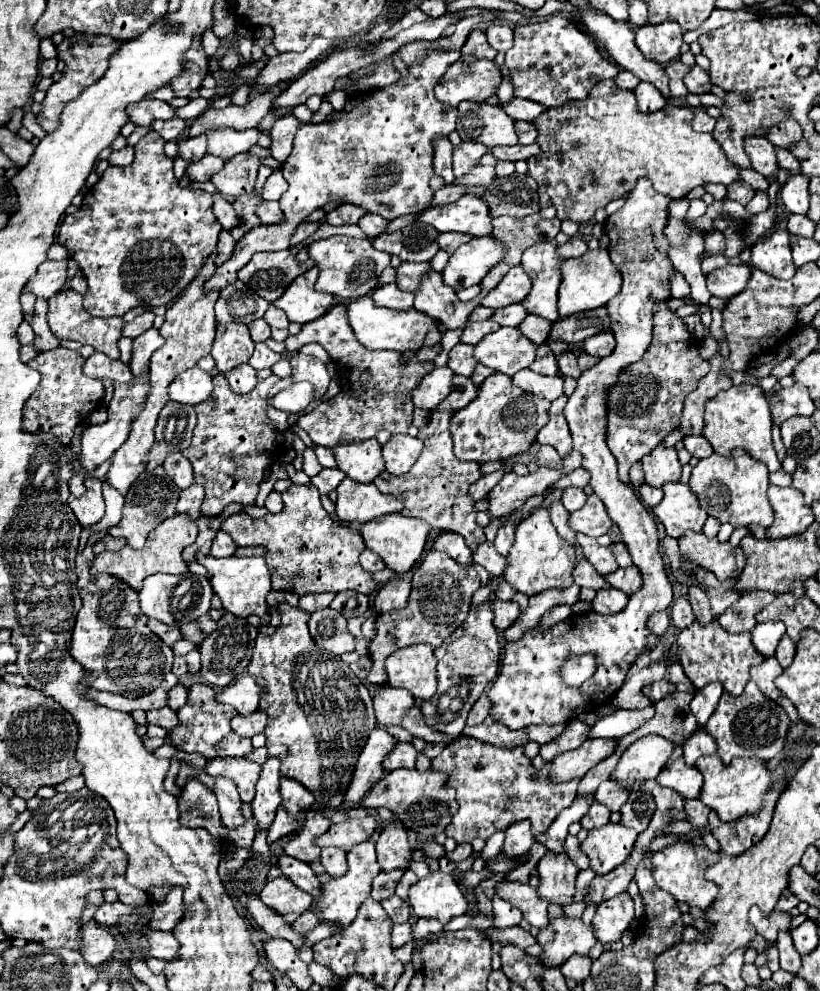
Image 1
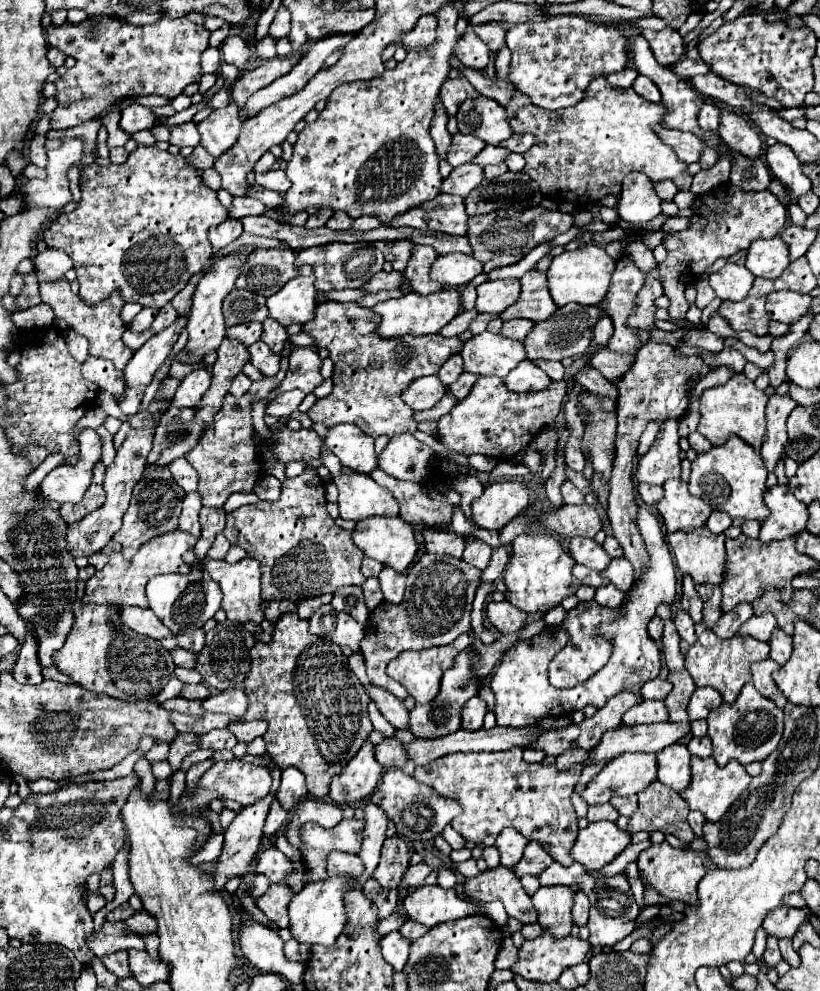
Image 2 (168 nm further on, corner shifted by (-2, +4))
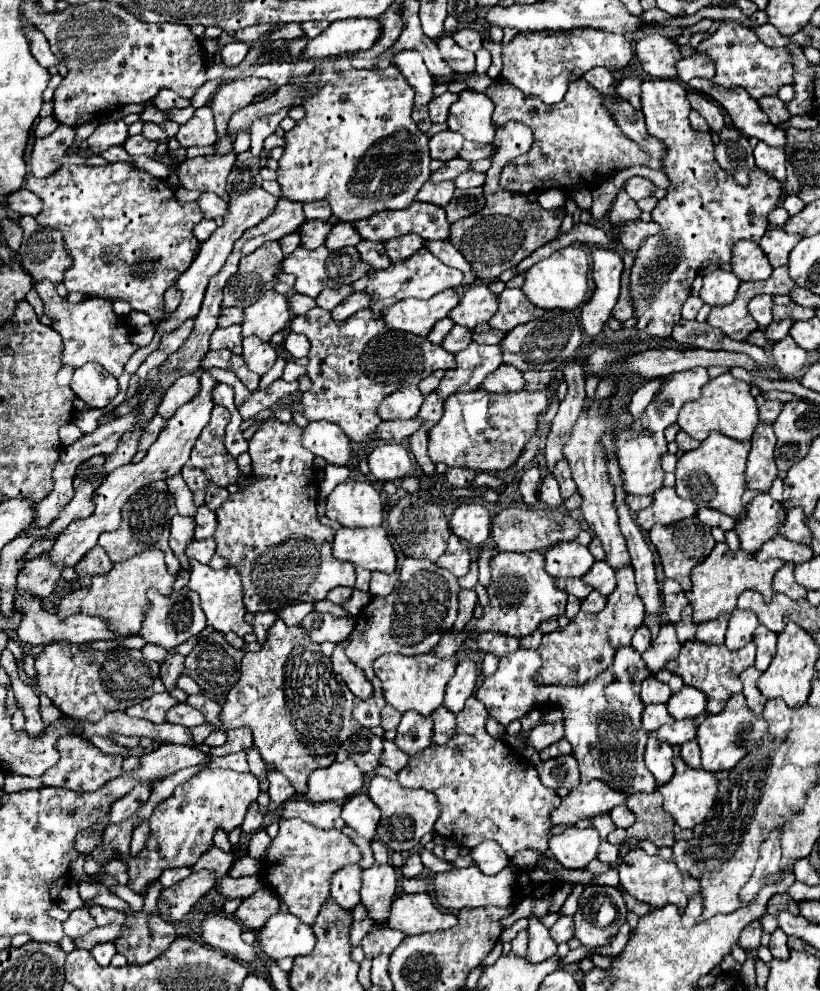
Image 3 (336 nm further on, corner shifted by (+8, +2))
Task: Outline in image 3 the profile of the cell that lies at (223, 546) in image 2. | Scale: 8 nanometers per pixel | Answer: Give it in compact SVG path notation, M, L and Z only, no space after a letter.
M214 538L192 540L192 542L188 544L188 548L186 548L188 558L194 558L194 560L198 560L198 562L202 562L202 564L208 564L210 558L214 556L214 552L216 552L216 542L214 542Z

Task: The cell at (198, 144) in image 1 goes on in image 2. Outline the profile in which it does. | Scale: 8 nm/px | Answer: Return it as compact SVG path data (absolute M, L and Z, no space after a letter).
M186 122L186 124L178 124L178 126L170 126L170 144L182 148L182 146L196 146L200 142L198 138L198 130L194 122Z

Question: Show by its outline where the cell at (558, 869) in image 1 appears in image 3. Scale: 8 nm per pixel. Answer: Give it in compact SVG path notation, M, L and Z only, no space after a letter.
M538 916L528 918L528 960L530 962L544 962L548 956L556 954L556 942L550 936L550 930L544 926L544 922Z

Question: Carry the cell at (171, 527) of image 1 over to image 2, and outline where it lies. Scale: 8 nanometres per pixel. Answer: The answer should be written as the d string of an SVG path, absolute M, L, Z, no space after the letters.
M174 530L174 534L158 536L150 542L146 542L132 560L126 560L120 552L112 554L108 564L86 582L86 594L84 594L82 602L84 604L90 602L90 604L146 608L146 594L144 594L146 582L158 574L188 574L192 568L182 560L182 554L192 550L194 544L196 544L194 536L190 536L182 530Z

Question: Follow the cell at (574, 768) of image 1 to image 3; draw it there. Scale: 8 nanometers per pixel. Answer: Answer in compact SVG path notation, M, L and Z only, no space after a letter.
M680 720L680 722L668 724L668 726L660 726L658 730L650 732L650 734L656 734L656 738L660 742L680 746L680 744L696 738L696 724L694 724L694 720Z

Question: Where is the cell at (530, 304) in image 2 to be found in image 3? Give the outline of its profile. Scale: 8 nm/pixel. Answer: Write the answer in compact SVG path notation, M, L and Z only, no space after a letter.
M506 288L498 296L498 312L490 318L488 324L496 330L510 332L512 328L526 324L542 314L544 310L532 306L520 288Z

